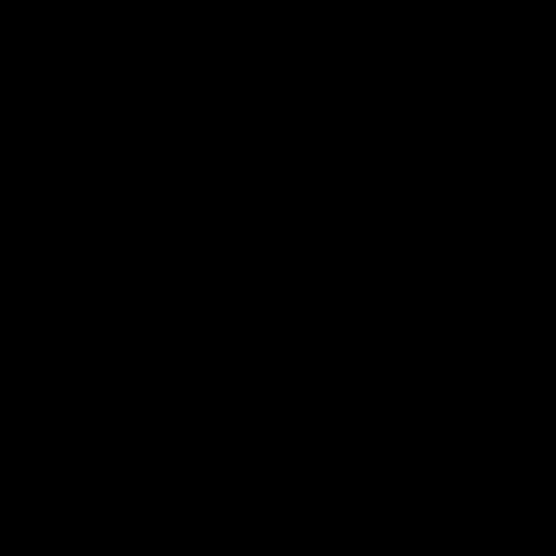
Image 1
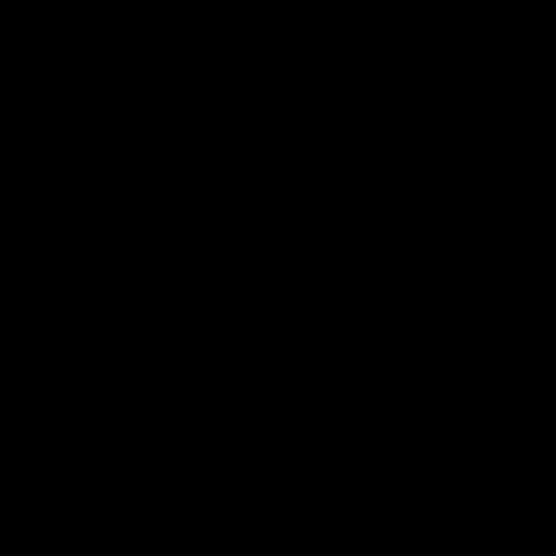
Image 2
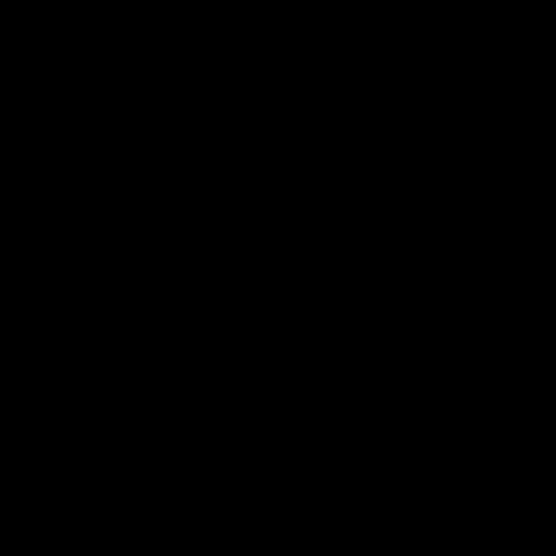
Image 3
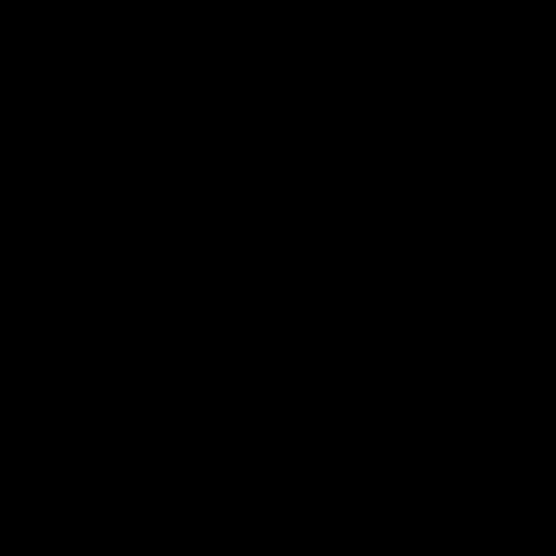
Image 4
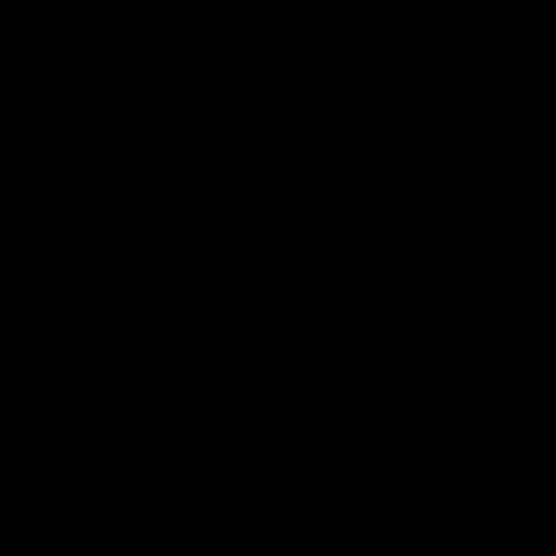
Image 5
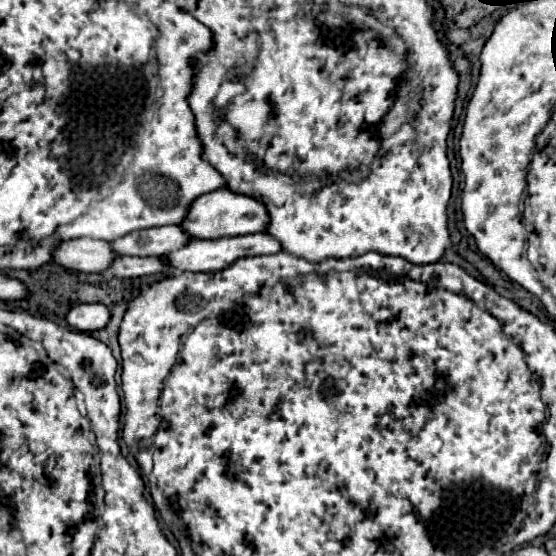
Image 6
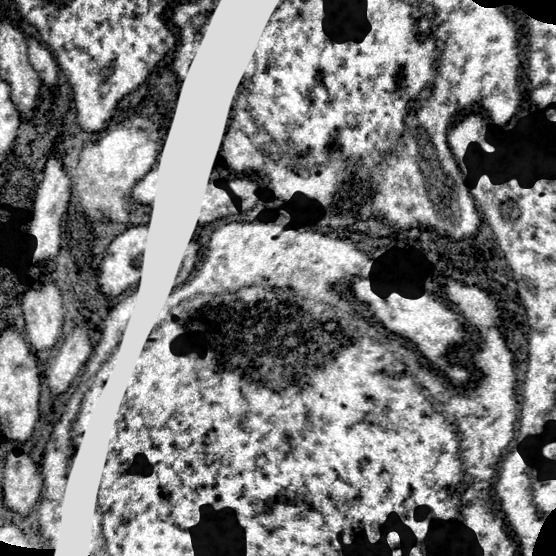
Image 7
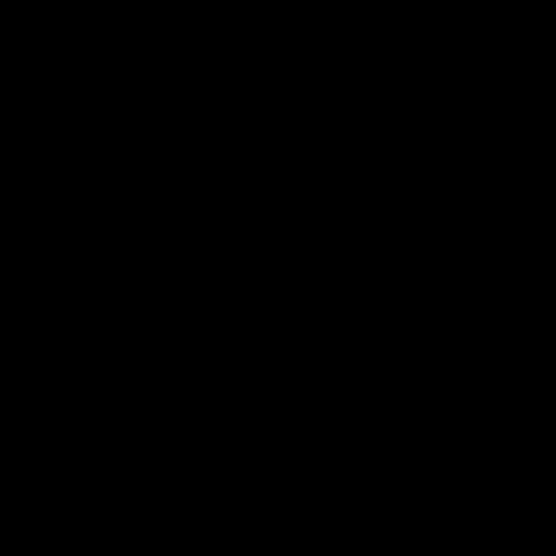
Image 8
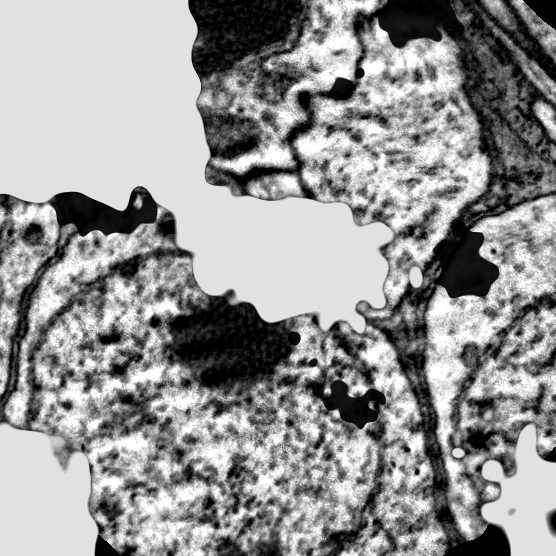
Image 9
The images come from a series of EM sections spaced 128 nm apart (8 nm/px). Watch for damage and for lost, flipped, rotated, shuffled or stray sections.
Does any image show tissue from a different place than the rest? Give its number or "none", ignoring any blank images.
7

